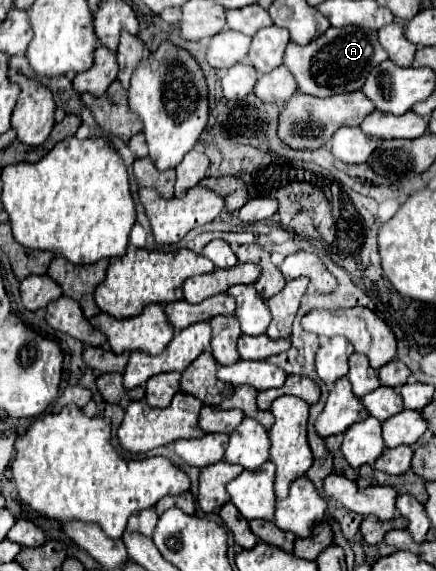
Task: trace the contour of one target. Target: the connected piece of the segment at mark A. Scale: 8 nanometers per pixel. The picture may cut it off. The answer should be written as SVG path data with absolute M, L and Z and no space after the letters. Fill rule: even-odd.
M330 27L324 35L314 39L312 43L300 47L296 43L288 43L284 53L284 65L294 75L298 83L298 91L314 97L332 97L340 93L360 91L366 75L388 55L378 47L376 31L366 31L360 27L344 27L334 29Z

